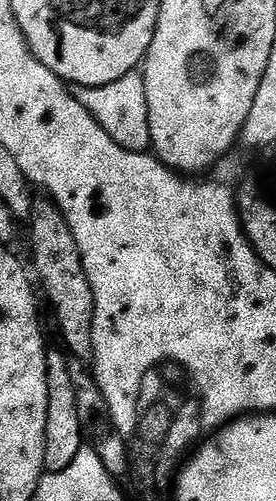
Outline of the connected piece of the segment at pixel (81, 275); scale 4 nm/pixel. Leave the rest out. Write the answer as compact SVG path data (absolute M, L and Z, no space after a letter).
M49 198L36 199L31 206L31 260L35 263L34 275L39 275L41 292L47 295L51 308L55 311L55 320L59 323L59 332L67 343L66 349L76 360L91 362L95 359L93 352L93 318L95 303L85 266L81 262L81 250L77 250L77 238L65 222L65 214Z

